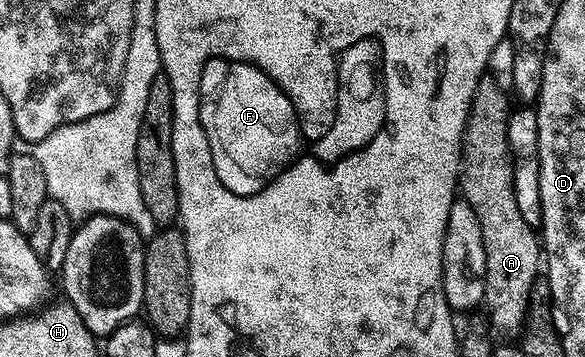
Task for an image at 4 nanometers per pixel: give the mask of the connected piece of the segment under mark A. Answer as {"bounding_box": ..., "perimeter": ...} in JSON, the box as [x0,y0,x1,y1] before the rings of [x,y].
{"bounding_box":[459,75,543,333],"perimeter":[[[482,75],[465,122],[465,135],[461,139],[459,191],[471,205],[471,209],[475,209],[475,217],[479,217],[479,229],[483,229],[483,249],[487,253],[483,307],[487,318],[496,330],[498,327],[501,331],[517,333],[524,328],[525,314],[529,311],[529,294],[535,285],[535,277],[543,267],[543,247],[539,242],[538,232],[531,225],[527,225],[527,221],[523,221],[519,204],[515,202],[513,155],[509,151],[507,141],[507,121],[511,110],[508,98],[510,99],[510,96],[506,88],[500,87],[492,75]]]}

